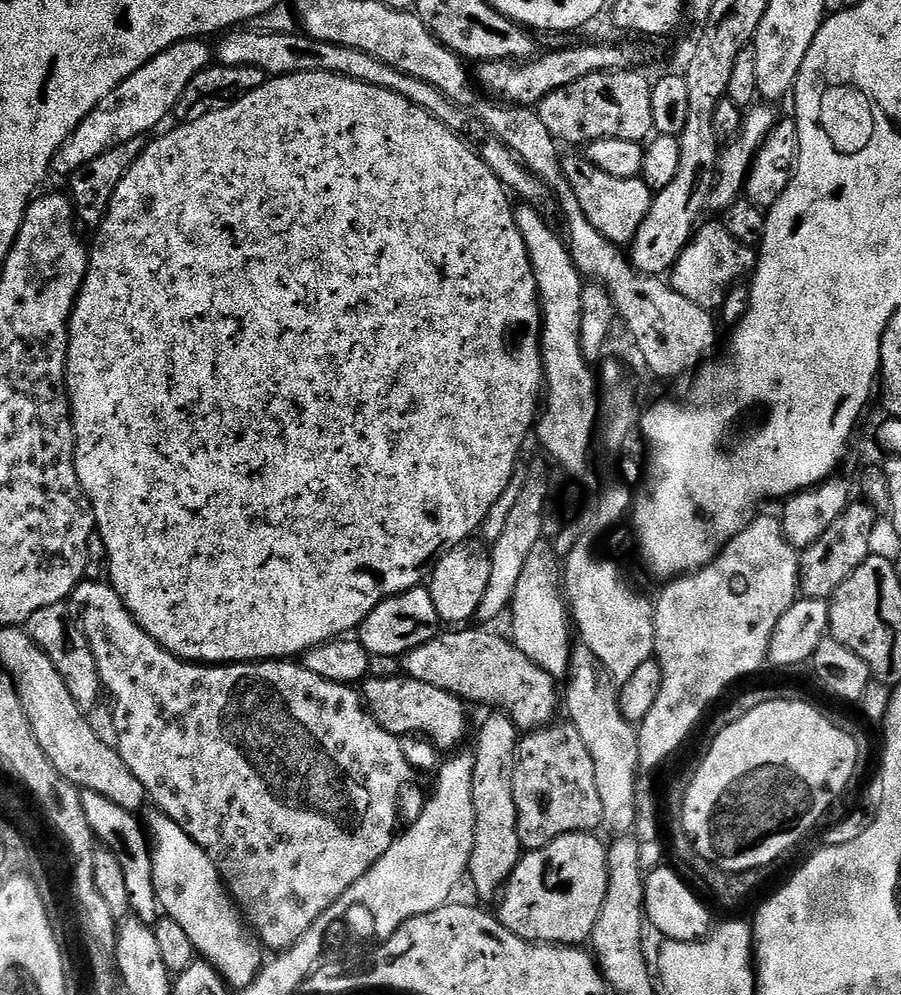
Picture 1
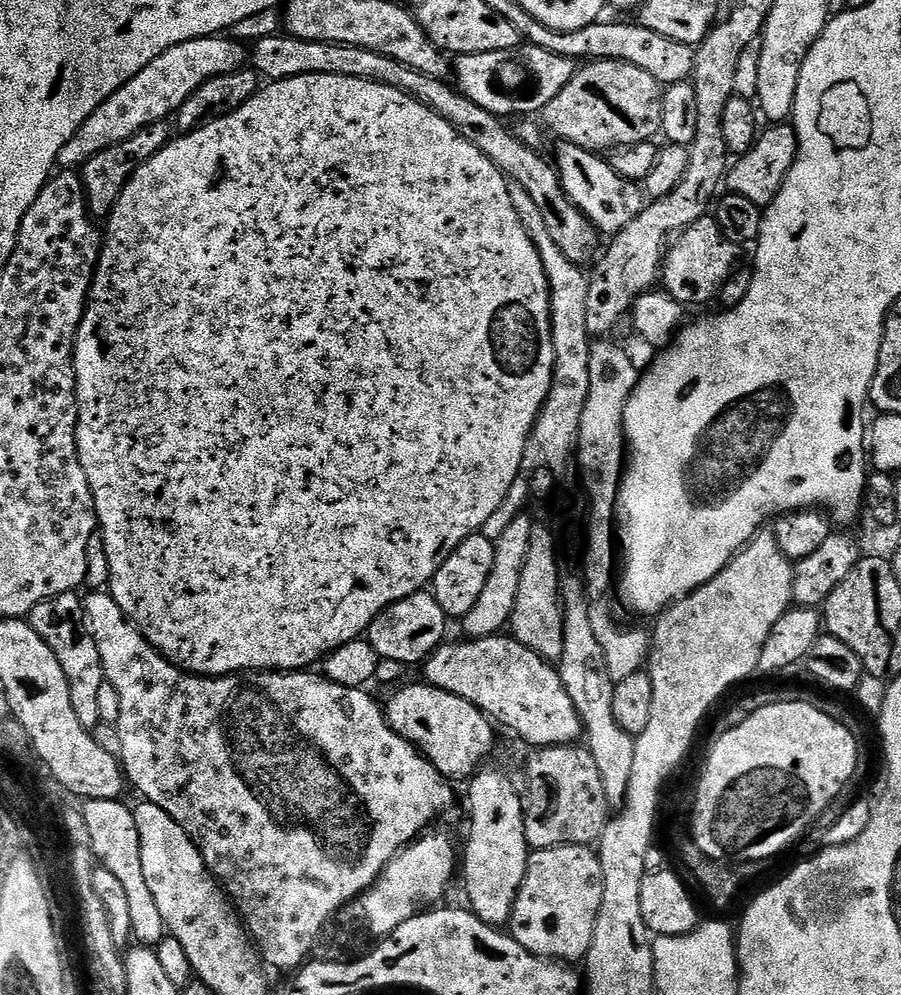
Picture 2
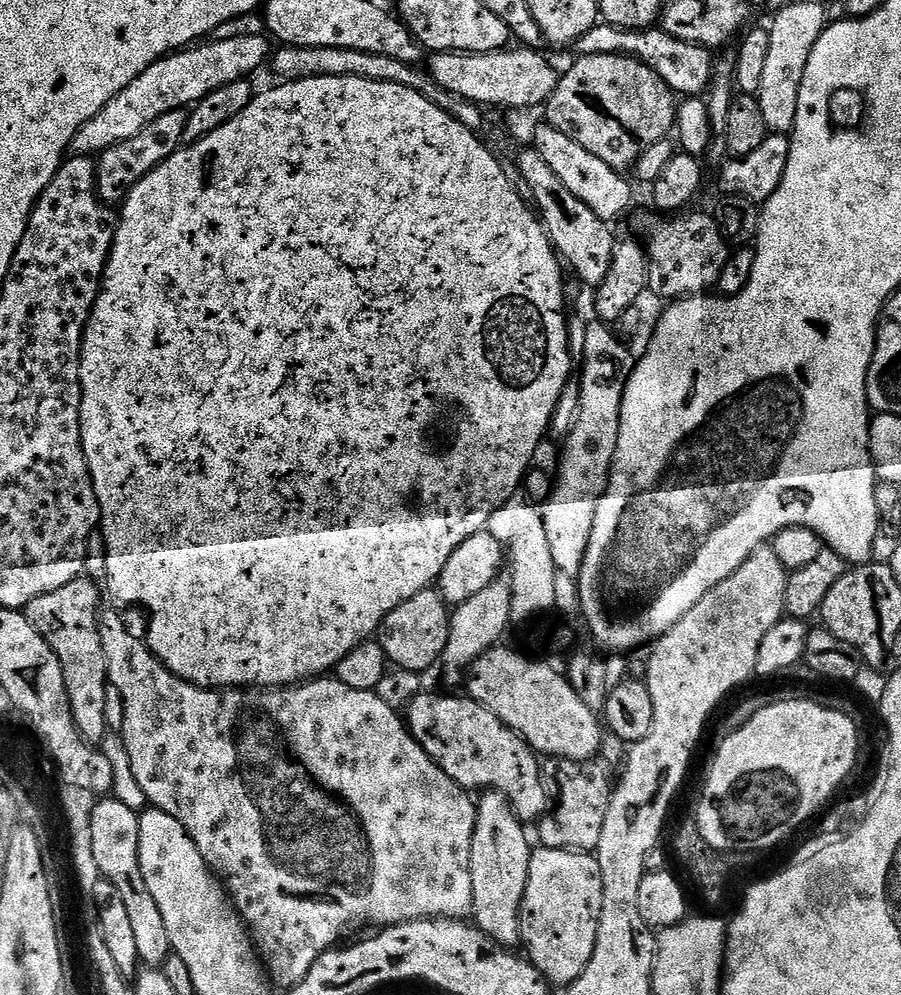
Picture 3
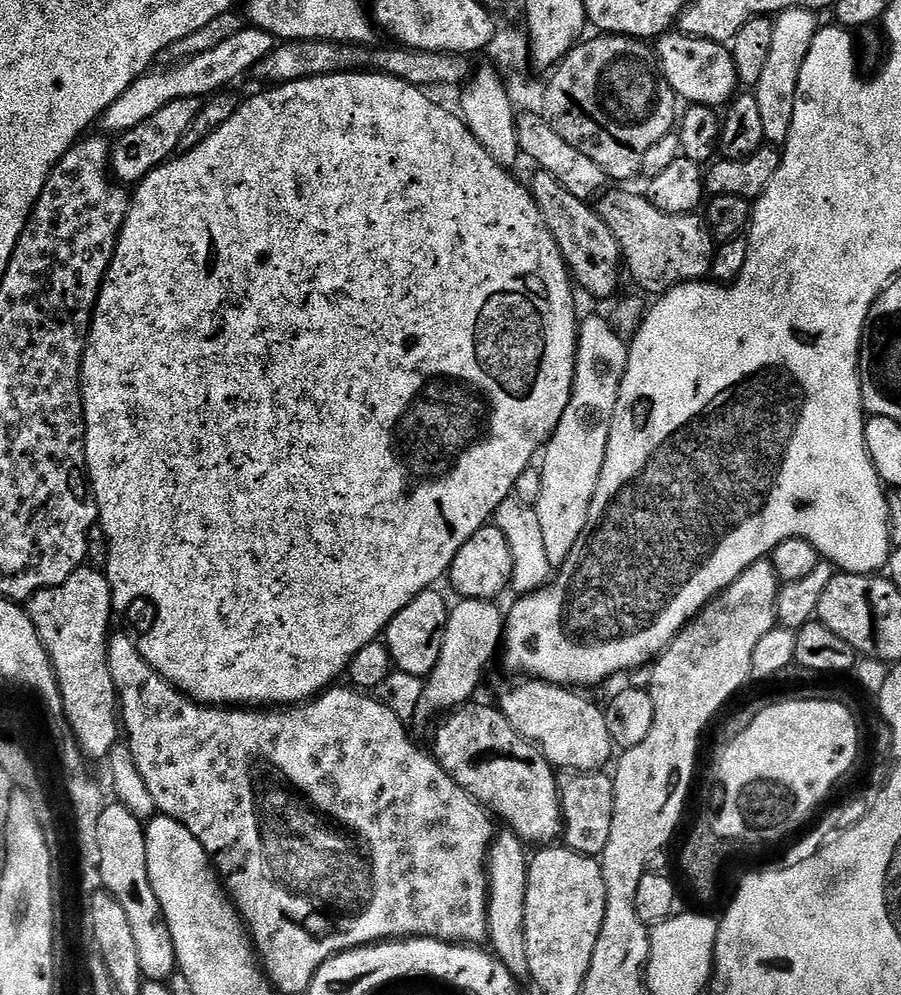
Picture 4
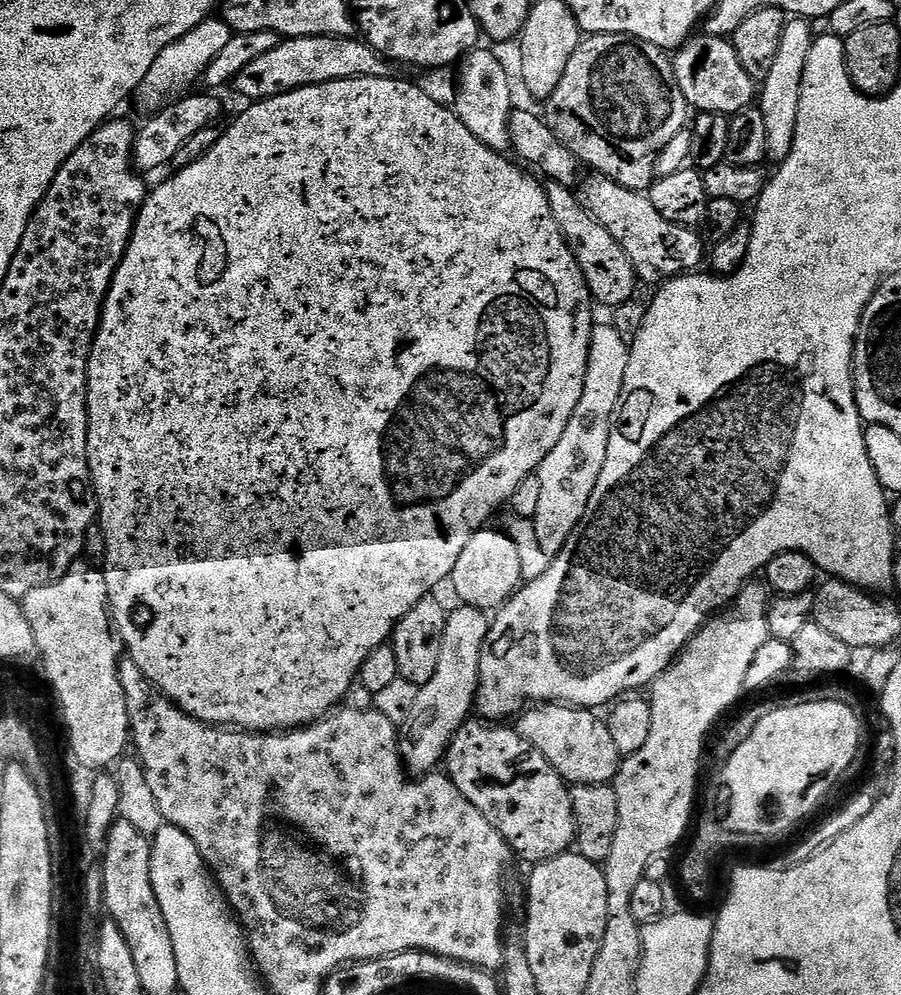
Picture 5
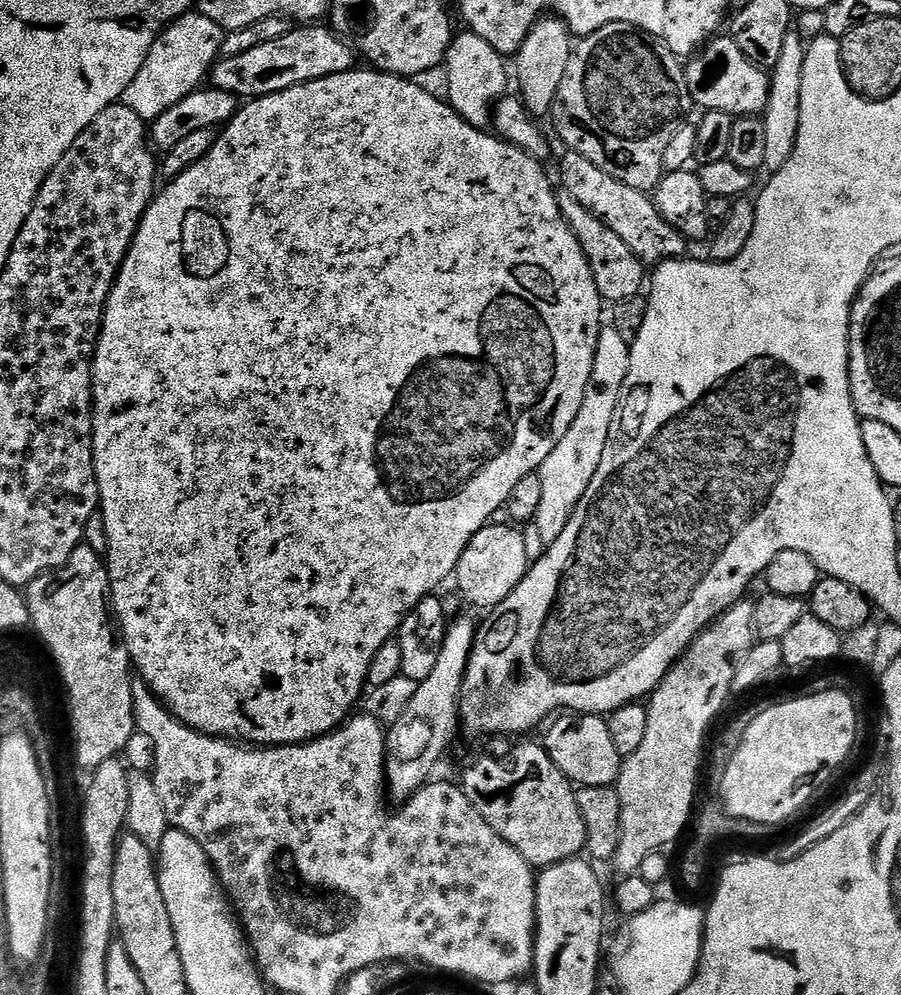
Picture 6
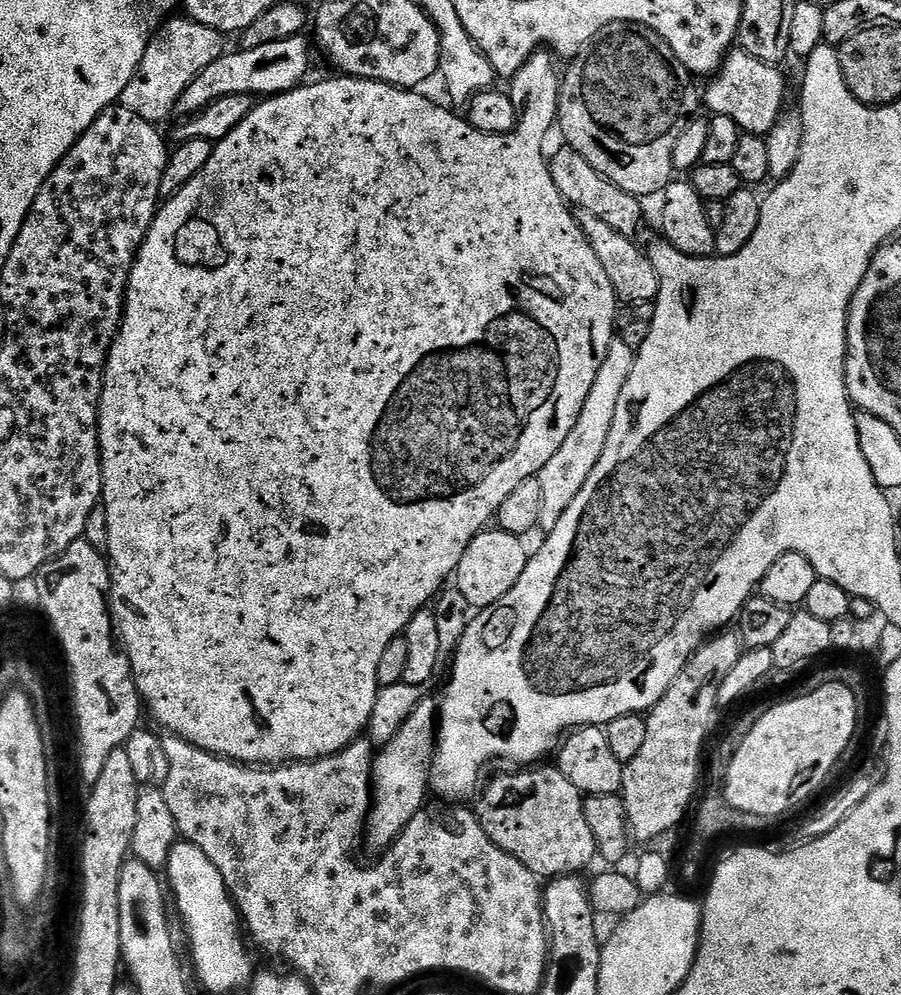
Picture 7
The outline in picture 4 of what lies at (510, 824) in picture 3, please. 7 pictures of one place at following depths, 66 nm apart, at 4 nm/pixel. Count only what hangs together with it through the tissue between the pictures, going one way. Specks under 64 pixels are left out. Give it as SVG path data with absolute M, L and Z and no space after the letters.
M504 830L493 839L488 846L488 855L486 857L486 871L488 873L488 934L487 943L490 945L490 951L493 956L504 963L506 970L517 978L528 976L530 962L526 962L526 886L528 885L528 865L530 863L529 853L524 853L526 849L525 841L510 831Z

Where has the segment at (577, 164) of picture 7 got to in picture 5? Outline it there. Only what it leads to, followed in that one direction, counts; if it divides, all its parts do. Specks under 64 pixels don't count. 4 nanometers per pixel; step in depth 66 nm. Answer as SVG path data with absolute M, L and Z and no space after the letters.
M588 174L588 177L583 180L584 177L578 184L580 205L598 222L602 222L602 226L606 226L606 230L610 230L610 234L614 234L618 246L622 246L622 250L626 250L626 258L630 258L637 277L643 283L645 280L646 283L652 284L651 286L656 286L665 280L672 279L674 276L682 276L699 269L703 260L705 263L706 244L704 248L699 234L696 233L699 231L687 224L675 224L666 218L662 218L662 214L658 214L658 210L654 210L654 206L649 202L644 192L635 192L633 188L622 186L610 177L599 174Z

